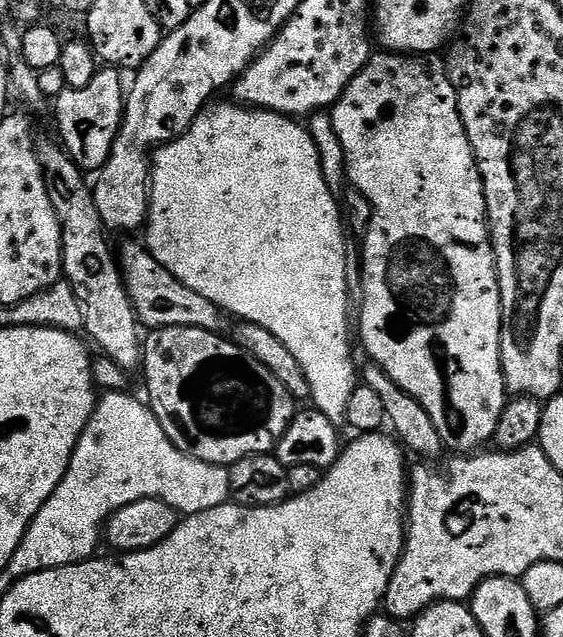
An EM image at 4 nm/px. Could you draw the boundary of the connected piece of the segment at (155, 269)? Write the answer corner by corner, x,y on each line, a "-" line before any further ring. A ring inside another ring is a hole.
143,243
122,245
118,248
118,260
122,265
124,289
128,291
137,320
145,329
182,326
217,334
225,331
226,316
217,304
202,298
202,294
194,294
190,286
182,286
182,282
178,282
178,278
174,278
174,274
170,274
170,270
166,270
162,262
149,254

